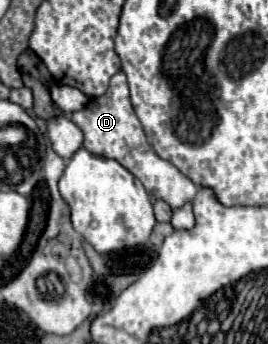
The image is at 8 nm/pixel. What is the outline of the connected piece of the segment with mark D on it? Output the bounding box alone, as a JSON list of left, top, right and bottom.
[72,71,198,209]

